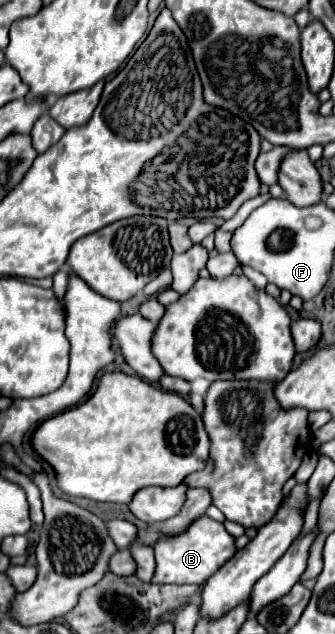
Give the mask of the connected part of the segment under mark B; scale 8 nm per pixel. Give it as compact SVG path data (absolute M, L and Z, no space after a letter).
M202 516L184 532L184 536L178 536L178 540L160 540L154 548L156 554L156 576L152 582L156 584L196 584L202 586L212 574L216 574L234 554L236 554L236 538L226 532L224 524Z

